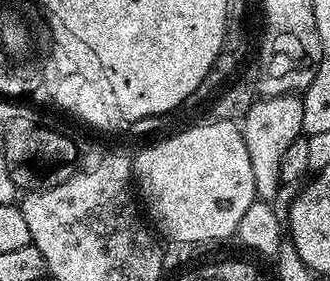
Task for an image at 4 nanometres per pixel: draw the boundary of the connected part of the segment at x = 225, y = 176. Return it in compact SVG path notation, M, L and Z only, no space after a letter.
M210 119L208 123L185 128L132 157L135 188L143 201L148 219L162 237L165 235L177 244L205 244L208 240L232 237L243 214L247 214L247 206L255 203L253 175L251 162L247 158L244 131L232 120Z

